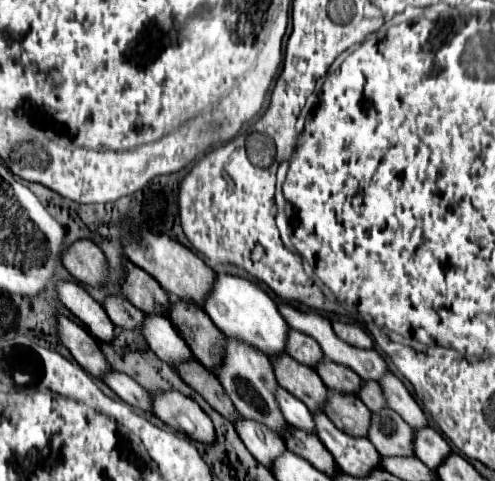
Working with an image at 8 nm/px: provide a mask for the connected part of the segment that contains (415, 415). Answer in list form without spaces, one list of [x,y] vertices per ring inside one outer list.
[[[386,372],[378,382],[380,382],[380,388],[386,398],[388,408],[398,412],[412,428],[426,426],[426,416],[424,416],[422,408],[416,404],[412,394],[406,390],[406,386],[392,372]]]

